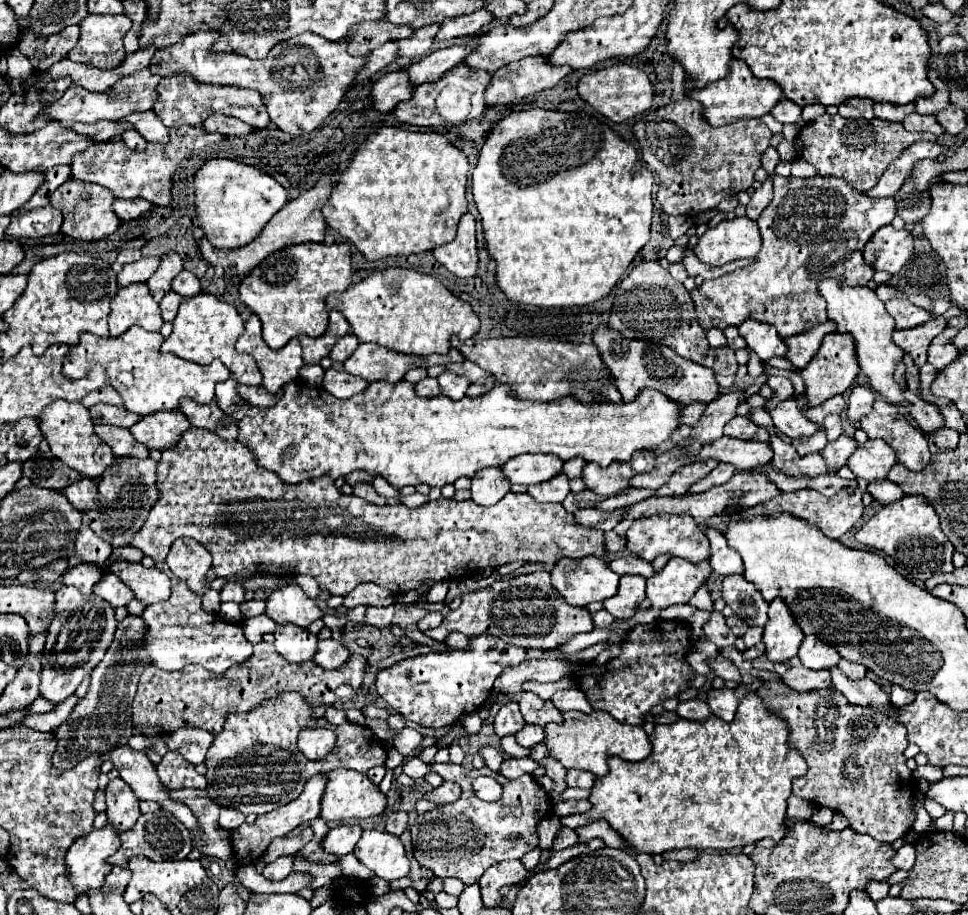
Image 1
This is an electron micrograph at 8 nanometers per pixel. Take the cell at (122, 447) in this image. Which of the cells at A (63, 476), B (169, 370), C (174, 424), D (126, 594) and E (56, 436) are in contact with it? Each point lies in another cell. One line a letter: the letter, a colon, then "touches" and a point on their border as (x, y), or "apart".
A: apart
B: apart
C: touches (138, 440)
D: apart
E: touches (103, 441)

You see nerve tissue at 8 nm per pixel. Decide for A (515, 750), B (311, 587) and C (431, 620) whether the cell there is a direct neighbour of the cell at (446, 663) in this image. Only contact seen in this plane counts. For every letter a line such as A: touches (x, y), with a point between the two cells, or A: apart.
A: apart
B: apart
C: apart

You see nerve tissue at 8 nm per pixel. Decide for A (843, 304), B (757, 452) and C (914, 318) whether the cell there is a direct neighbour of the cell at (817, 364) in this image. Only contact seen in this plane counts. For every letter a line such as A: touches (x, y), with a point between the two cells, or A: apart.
A: touches (854, 346)
B: apart
C: apart

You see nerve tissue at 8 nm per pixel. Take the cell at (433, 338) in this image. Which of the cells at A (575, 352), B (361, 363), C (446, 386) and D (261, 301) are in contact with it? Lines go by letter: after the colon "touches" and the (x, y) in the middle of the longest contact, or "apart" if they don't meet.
A: touches (458, 338)
B: touches (404, 352)
C: apart
D: touches (331, 293)

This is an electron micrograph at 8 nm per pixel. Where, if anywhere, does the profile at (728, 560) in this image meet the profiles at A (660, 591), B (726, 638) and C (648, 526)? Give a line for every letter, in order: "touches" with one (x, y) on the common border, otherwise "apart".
A: touches (711, 566)
B: apart
C: touches (709, 544)

